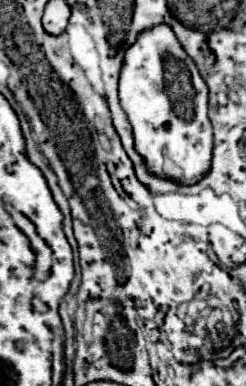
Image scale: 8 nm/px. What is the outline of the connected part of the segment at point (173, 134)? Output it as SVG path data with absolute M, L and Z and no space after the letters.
M157 25L143 31L135 45L125 51L125 63L119 79L119 99L121 107L129 117L135 135L135 151L145 159L149 173L163 177L165 161L173 161L183 171L183 185L199 183L211 169L211 149L213 149L213 127L207 117L207 83L199 75L193 59L183 51L175 33L167 25Z

